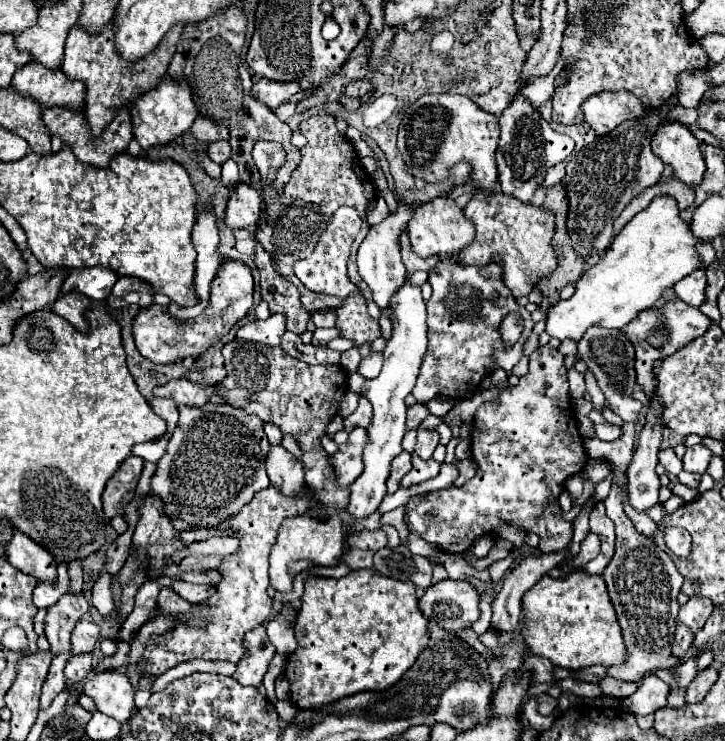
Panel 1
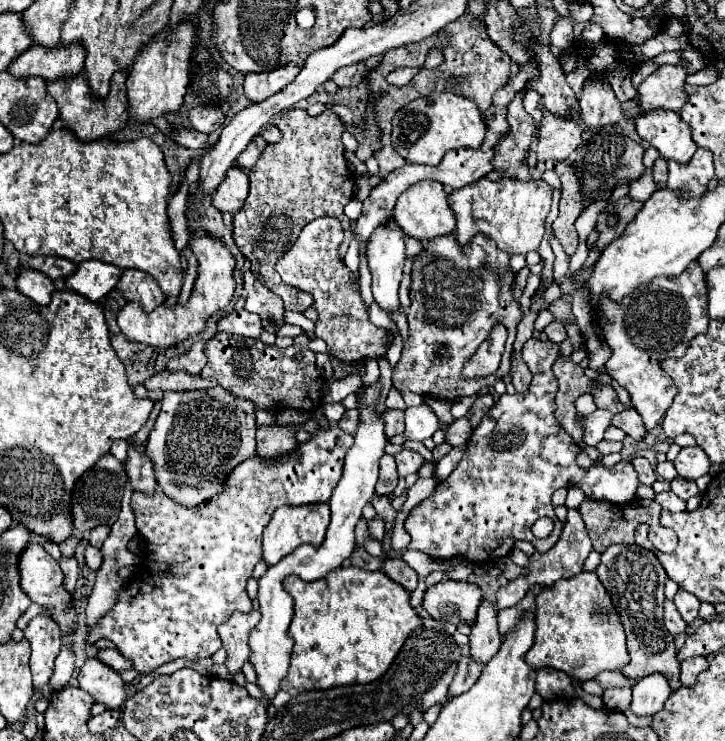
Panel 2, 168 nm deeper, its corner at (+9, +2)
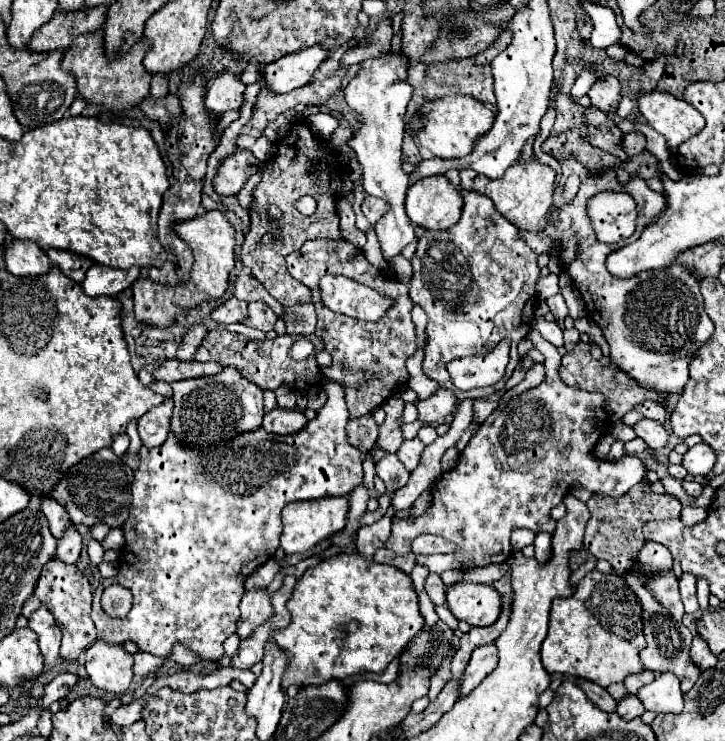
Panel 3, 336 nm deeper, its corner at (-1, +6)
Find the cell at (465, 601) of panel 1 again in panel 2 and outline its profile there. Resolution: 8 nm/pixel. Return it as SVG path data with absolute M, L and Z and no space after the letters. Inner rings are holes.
M446 580L426 590L422 606L434 620L448 620L452 624L464 622L472 626L482 600L482 590L476 584Z

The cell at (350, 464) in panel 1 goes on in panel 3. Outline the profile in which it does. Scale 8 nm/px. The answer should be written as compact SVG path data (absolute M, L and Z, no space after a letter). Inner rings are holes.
M326 382L324 384L324 392L328 396L328 402L318 410L318 416L314 420L308 422L308 426L304 430L300 430L298 434L288 434L288 436L278 436L278 434L270 434L264 432L264 428L258 428L254 432L248 434L240 434L238 438L234 438L230 444L220 444L218 448L206 448L206 452L198 452L192 448L182 448L182 444L178 444L178 440L174 440L174 434L170 432L166 444L162 444L162 448L144 448L140 450L140 468L134 474L134 484L132 484L132 508L130 508L130 516L126 520L126 524L122 524L124 536L126 536L126 546L122 552L122 562L120 562L120 574L116 578L108 578L102 580L100 586L94 592L94 604L92 604L92 620L96 624L98 630L98 640L104 640L108 644L122 644L126 640L134 642L142 652L160 656L162 660L168 660L172 654L172 646L174 642L180 642L184 648L192 650L194 654L200 656L200 660L210 660L216 662L224 656L222 644L224 640L234 634L236 628L236 620L238 620L238 604L244 596L244 582L246 578L260 568L264 562L268 562L274 552L278 550L278 538L282 534L282 522L280 522L280 512L286 504L296 502L296 500L316 500L316 498L326 498L326 496L346 496L346 492L350 492L350 488L354 488L354 484L358 484L358 480L362 480L362 452L358 448L354 448L348 438L346 438L346 424L348 424L348 410L346 410L346 402L344 402L344 386L340 382ZM112 584L120 584L124 588L128 588L134 596L134 604L130 608L130 612L122 618L112 618L102 610L100 598L104 588L112 586Z

